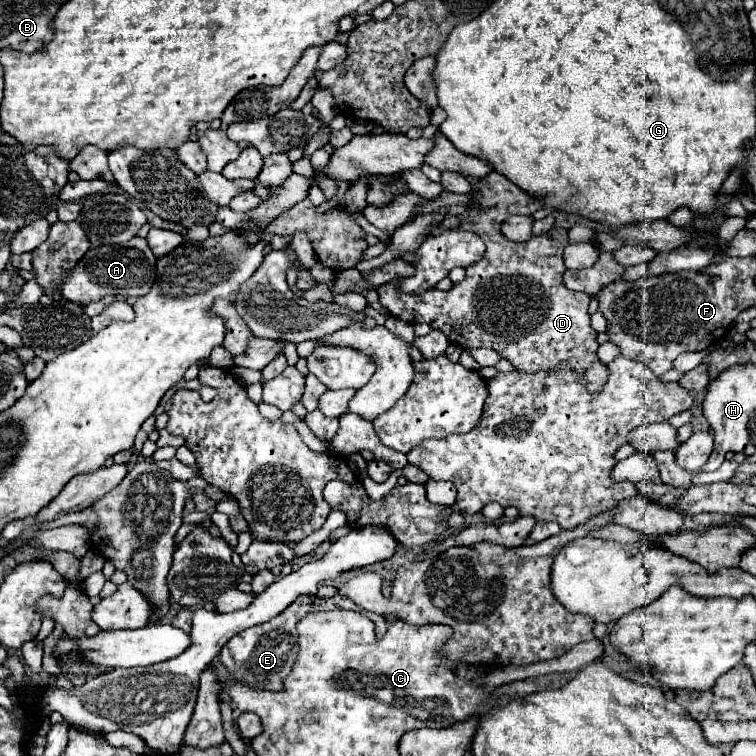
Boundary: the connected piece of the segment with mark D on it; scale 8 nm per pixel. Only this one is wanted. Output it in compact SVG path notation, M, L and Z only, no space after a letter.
M490 172L468 196L478 208L466 208L464 214L458 214L462 220L458 228L470 230L484 240L484 258L468 266L466 278L448 292L430 288L422 294L406 294L398 290L402 278L392 280L376 288L380 304L398 320L408 324L426 322L432 328L440 328L446 338L460 348L492 348L520 372L552 370L562 362L580 366L578 378L590 394L598 394L608 380L608 368L596 358L598 342L588 314L590 296L568 290L562 282L566 270L562 252L568 244L568 232L552 228L524 244L506 240L500 232L504 220L515 214L532 215L544 204L538 198L524 194L502 174Z

